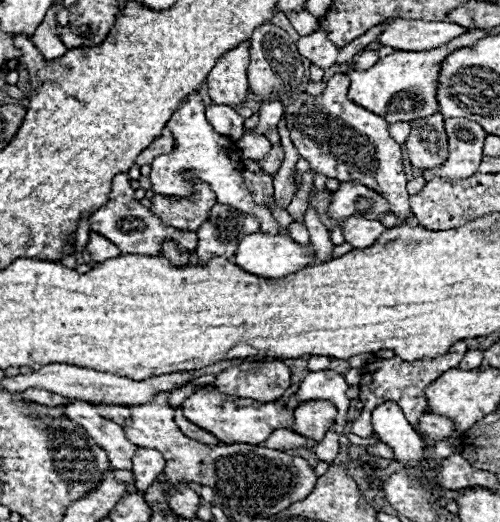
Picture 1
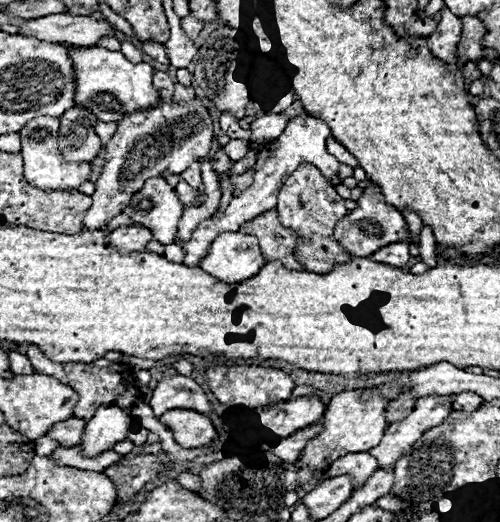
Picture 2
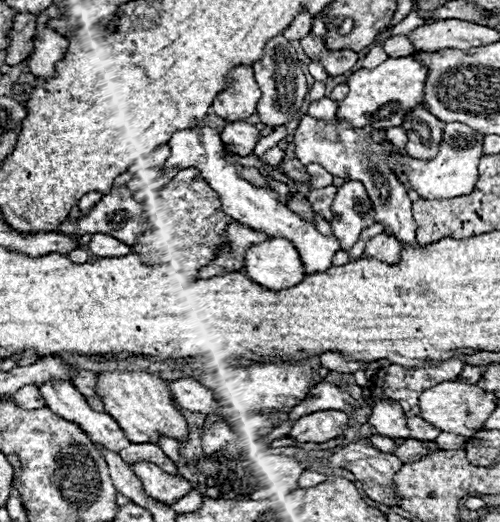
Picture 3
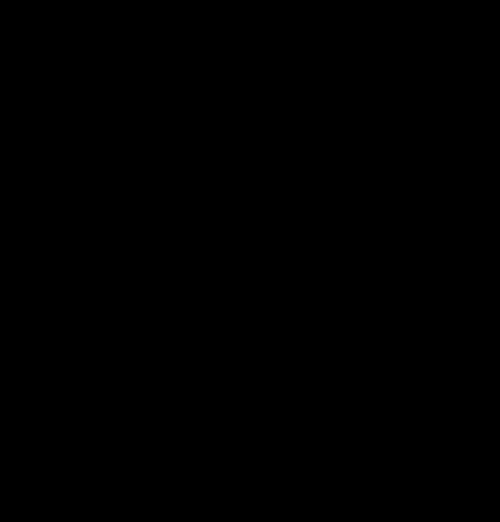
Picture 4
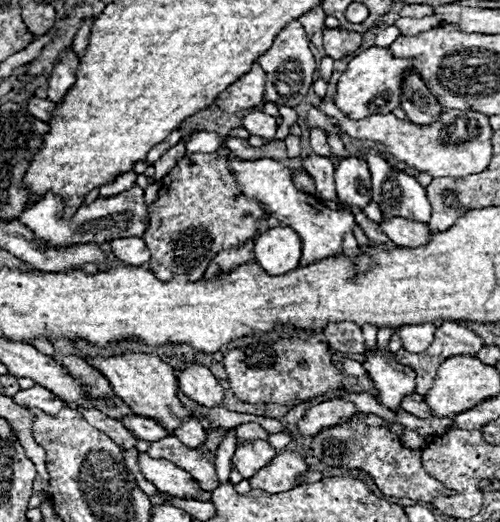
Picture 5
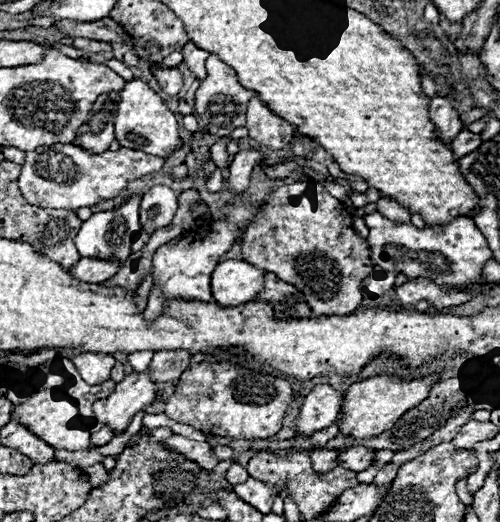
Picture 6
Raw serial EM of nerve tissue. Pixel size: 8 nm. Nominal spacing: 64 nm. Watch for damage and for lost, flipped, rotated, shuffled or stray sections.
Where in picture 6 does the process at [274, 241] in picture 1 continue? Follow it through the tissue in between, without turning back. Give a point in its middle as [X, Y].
[234, 282]

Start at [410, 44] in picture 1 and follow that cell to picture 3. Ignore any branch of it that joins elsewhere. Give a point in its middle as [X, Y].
[451, 35]

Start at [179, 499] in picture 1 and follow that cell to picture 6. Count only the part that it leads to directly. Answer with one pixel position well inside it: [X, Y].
[363, 502]

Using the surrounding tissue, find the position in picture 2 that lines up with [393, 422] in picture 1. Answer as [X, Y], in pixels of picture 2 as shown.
[103, 426]

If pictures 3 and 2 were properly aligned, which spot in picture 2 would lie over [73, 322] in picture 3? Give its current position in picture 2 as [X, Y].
[423, 332]

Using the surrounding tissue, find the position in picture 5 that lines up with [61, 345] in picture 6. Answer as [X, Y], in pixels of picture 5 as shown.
[449, 313]

